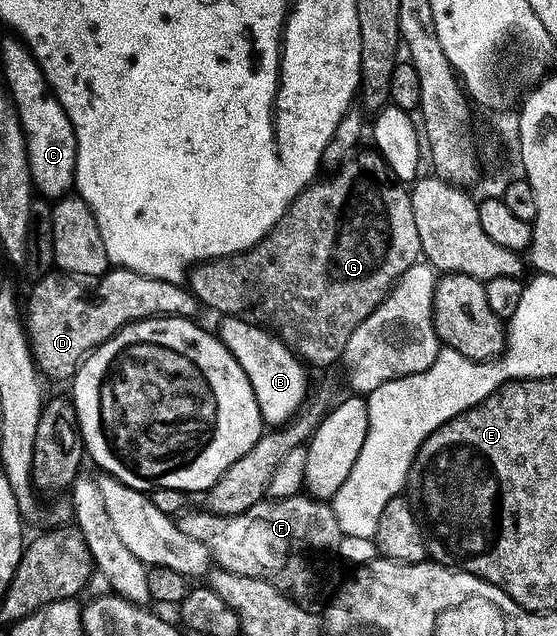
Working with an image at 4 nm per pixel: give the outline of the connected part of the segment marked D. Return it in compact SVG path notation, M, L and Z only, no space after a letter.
M112 269L94 284L95 292L86 291L78 278L62 273L52 273L38 280L31 295L26 326L32 356L38 370L57 381L72 380L79 367L101 345L105 345L118 331L124 331L130 323L144 323L146 319L198 320L201 304L186 286L160 279L150 279L141 273Z

